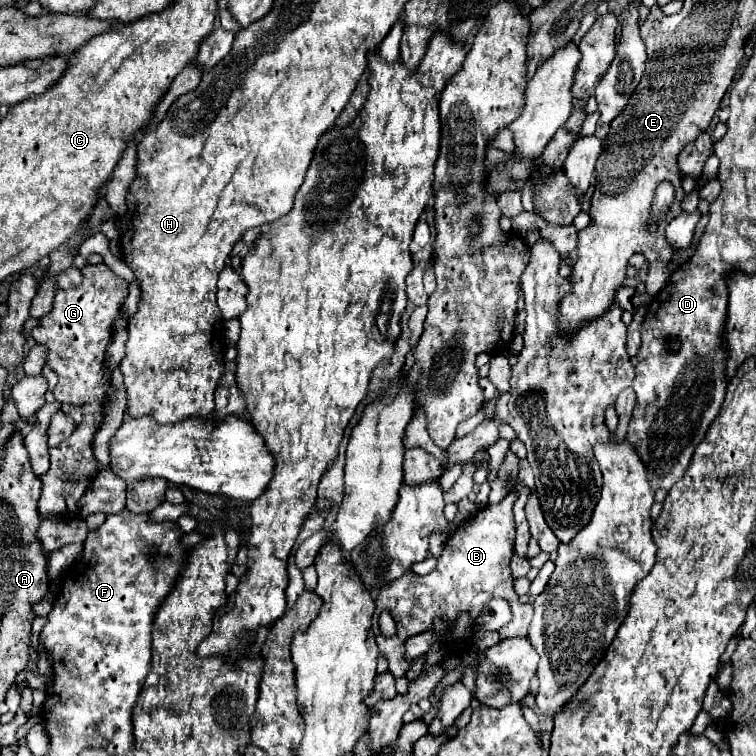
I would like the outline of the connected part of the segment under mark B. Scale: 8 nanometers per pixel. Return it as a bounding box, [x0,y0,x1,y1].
[373,492,533,678]

